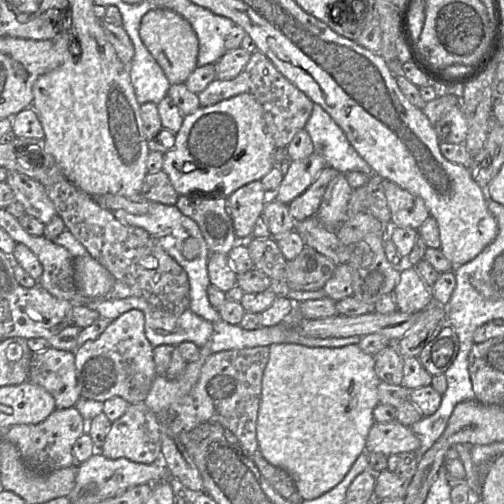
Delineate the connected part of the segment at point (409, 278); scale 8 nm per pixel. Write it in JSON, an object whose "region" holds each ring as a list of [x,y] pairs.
{"region":[[[414,267],[400,273],[400,281],[393,291],[397,310],[403,313],[420,313],[433,303],[430,288]]]}

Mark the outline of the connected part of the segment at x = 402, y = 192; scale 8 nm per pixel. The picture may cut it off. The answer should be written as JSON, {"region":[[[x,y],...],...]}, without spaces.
{"region":[[[390,180],[382,182],[391,212],[391,227],[418,229],[430,216],[424,201]]]}

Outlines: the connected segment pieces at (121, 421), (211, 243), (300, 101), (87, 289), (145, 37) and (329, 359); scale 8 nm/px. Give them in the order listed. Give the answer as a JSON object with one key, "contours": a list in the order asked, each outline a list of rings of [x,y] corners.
{"contours":[[[[144,402],[129,404],[126,412],[113,423],[100,451],[108,459],[126,458],[135,463],[153,464],[161,458],[161,433],[159,421]]],[[[205,194],[179,195],[175,206],[198,225],[211,253],[227,255],[239,242],[226,197],[206,197]]],[[[254,51],[244,69],[232,80],[212,81],[198,94],[200,107],[214,105],[239,94],[253,95],[263,109],[267,128],[277,149],[285,149],[297,132],[305,129],[314,102],[286,79],[261,51]]],[[[90,254],[75,257],[73,266],[76,287],[86,298],[104,298],[116,282],[112,274]]],[[[167,8],[148,11],[141,20],[139,34],[142,42],[164,71],[170,84],[184,83],[197,67],[199,40],[188,20]]],[[[293,343],[271,344],[269,346],[269,359],[261,383],[261,399],[256,424],[257,442],[263,457],[270,464],[285,470],[291,476],[303,500],[318,498],[331,490],[345,477],[357,457],[366,453],[367,436],[375,423],[373,410],[380,403],[377,390],[380,382],[375,372],[374,356],[363,352],[357,344],[337,348],[307,347]]]]}

